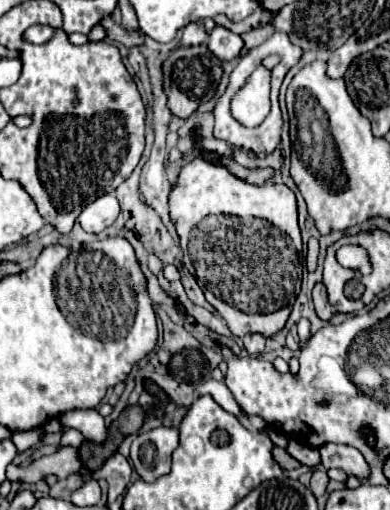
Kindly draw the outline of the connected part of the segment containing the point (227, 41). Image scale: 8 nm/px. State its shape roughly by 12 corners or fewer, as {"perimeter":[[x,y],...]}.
{"perimeter":[[217,25],[209,49],[223,61],[241,55],[243,39]]}

